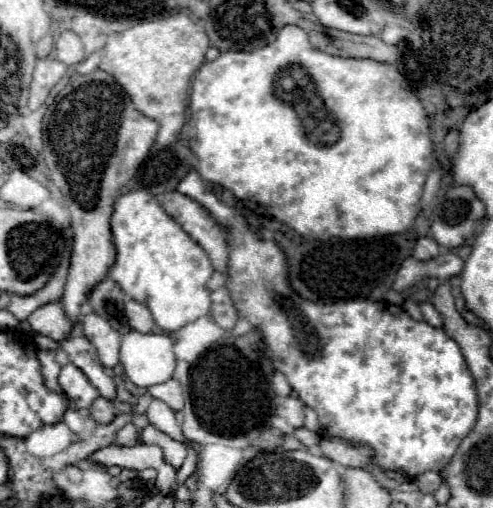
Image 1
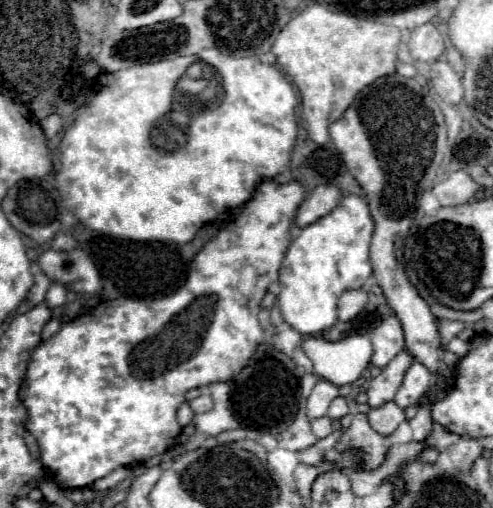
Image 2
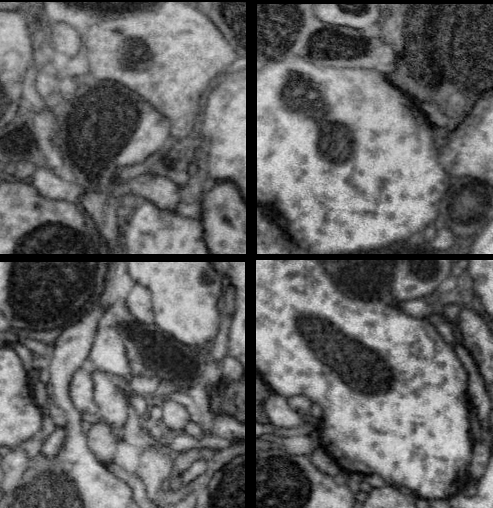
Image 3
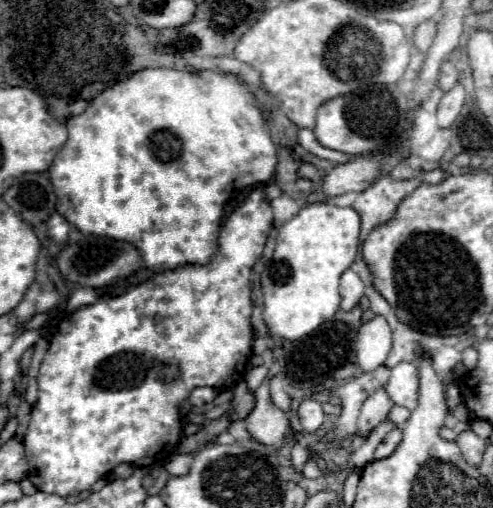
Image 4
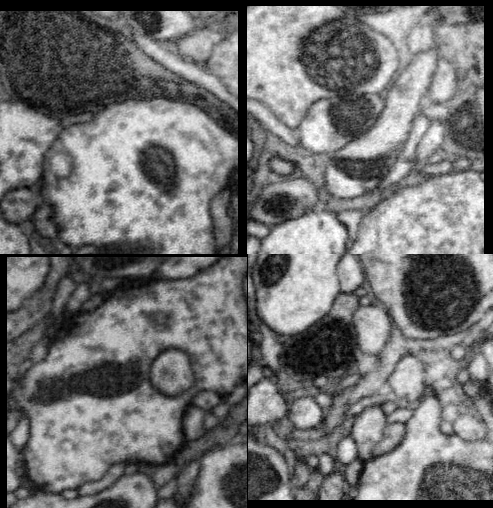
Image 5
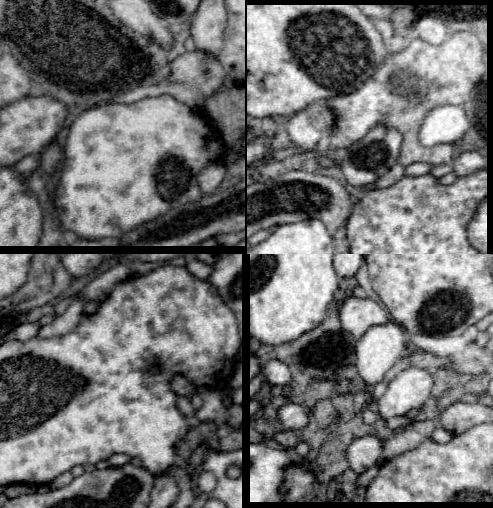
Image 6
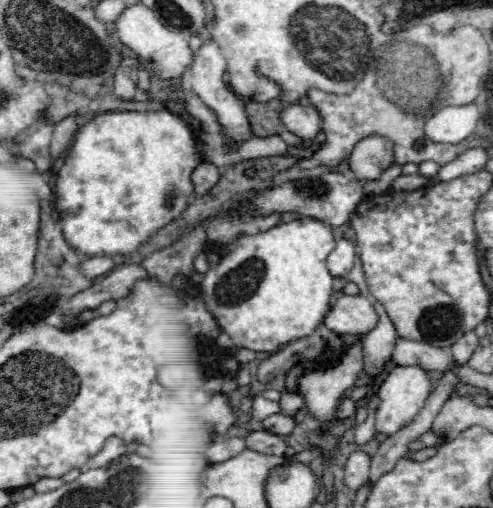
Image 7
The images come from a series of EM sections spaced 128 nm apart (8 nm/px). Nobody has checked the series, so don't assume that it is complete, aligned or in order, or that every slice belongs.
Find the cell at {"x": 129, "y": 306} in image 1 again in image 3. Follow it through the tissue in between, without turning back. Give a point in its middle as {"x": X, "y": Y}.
{"x": 137, "y": 303}

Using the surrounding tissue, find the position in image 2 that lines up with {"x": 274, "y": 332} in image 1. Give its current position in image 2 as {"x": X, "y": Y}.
{"x": 218, "y": 332}

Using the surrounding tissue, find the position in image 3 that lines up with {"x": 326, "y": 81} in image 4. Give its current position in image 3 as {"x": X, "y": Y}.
{"x": 165, "y": 82}

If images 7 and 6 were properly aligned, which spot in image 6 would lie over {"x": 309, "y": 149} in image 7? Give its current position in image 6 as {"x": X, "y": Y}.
{"x": 302, "y": 154}

